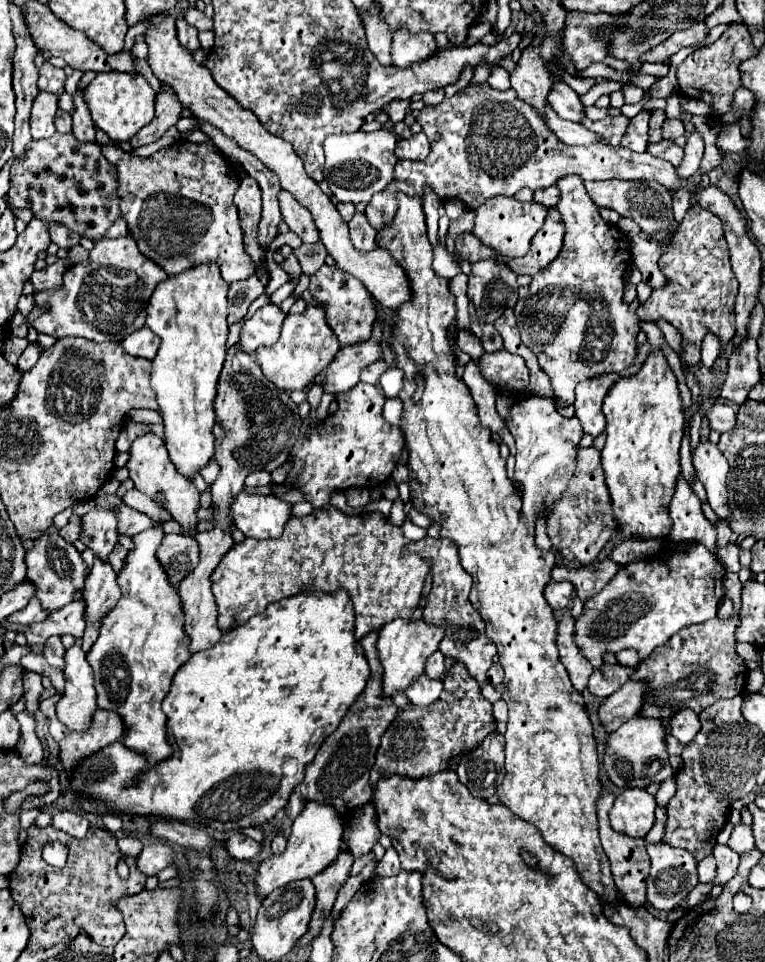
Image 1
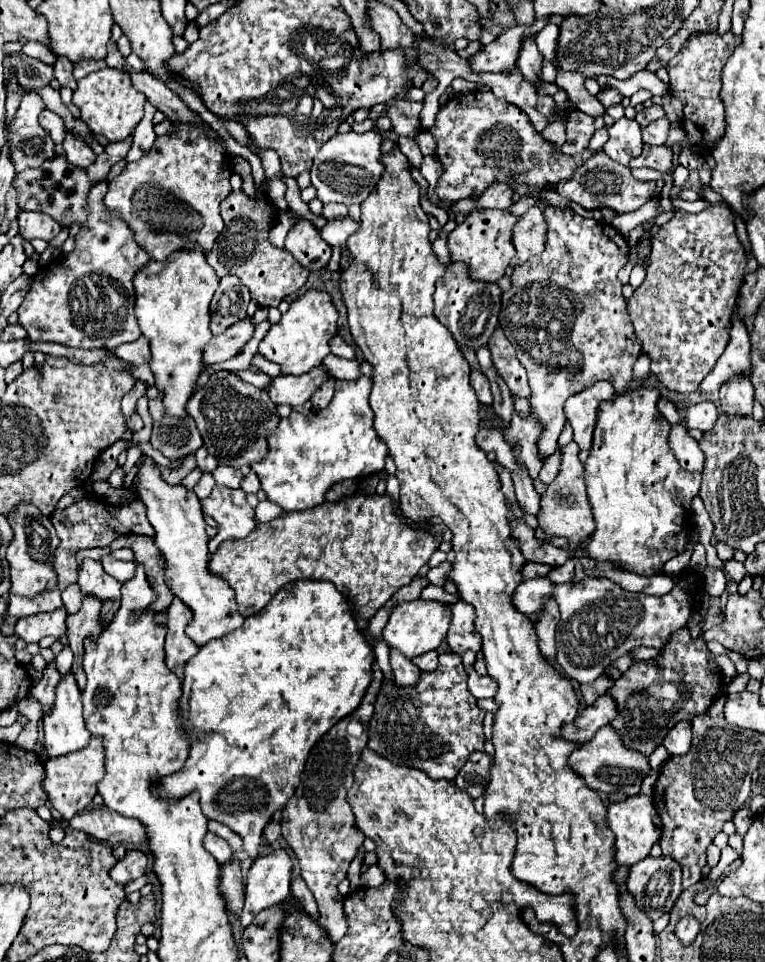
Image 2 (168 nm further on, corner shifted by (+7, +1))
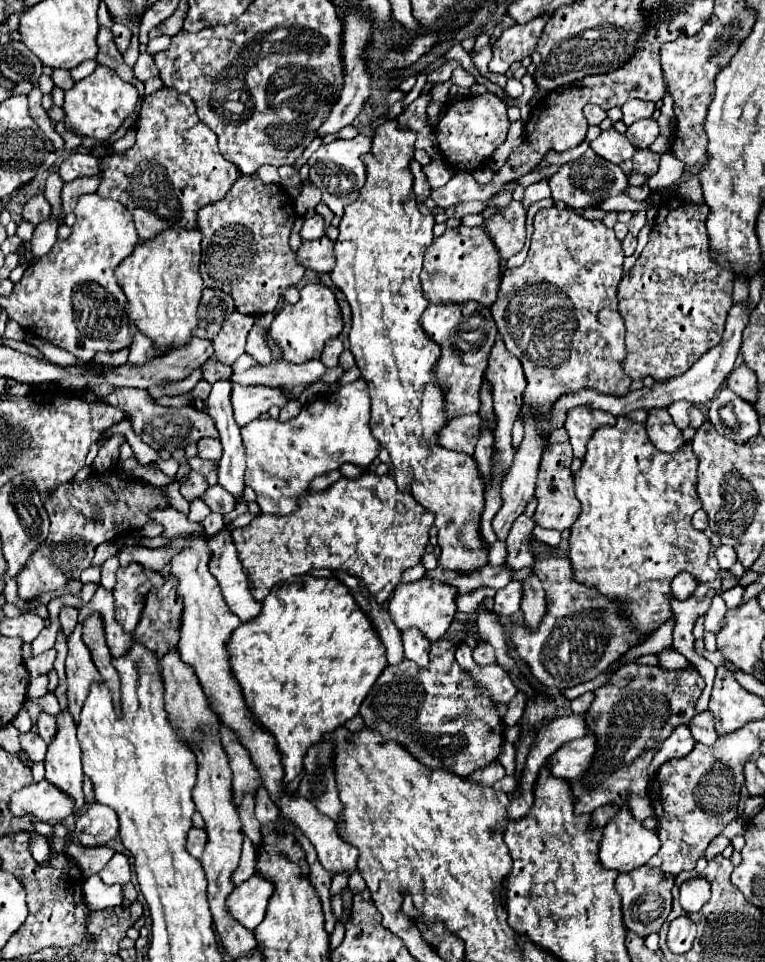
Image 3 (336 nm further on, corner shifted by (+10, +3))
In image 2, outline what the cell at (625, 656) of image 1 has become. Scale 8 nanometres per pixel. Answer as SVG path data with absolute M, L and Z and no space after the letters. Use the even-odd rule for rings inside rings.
M636 647L634 651L632 651L632 655L634 655L634 661L650 661L650 659L656 659L656 657L660 657L660 649L648 649L648 647Z

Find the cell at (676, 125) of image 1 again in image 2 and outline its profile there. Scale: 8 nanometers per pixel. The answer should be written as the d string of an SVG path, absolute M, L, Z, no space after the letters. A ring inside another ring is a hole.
M666 117L652 121L648 127L642 129L642 141L646 145L664 145L664 141L668 139L668 129L670 129L670 121Z

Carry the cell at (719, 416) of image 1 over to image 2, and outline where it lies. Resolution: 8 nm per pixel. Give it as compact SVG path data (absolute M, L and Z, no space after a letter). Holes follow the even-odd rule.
M710 401L692 405L684 411L684 423L688 429L700 429L700 431L710 431L718 419L718 411Z

